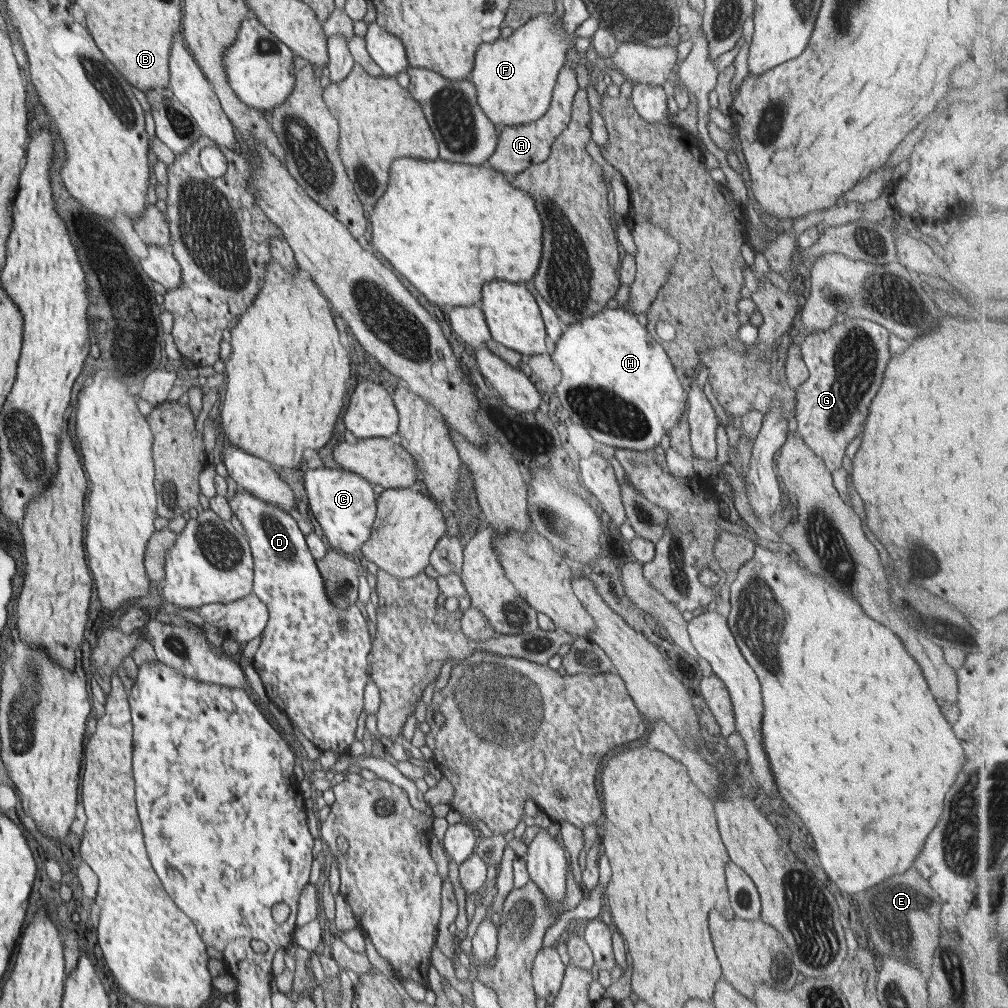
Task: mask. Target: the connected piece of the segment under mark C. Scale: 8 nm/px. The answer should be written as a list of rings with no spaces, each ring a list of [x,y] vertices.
[[[320,466],[304,472],[304,488],[308,504],[330,544],[344,554],[354,557],[371,535],[376,519],[376,494],[373,484],[361,474],[343,469]]]

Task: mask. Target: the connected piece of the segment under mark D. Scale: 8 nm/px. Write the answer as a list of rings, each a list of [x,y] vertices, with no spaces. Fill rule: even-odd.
[[[238,489],[228,502],[229,512],[240,520],[253,554],[253,592],[269,610],[269,621],[261,632],[260,645],[254,656],[253,667],[263,682],[266,699],[287,714],[292,726],[298,727],[304,736],[318,749],[334,752],[349,750],[354,742],[356,722],[363,711],[364,691],[370,679],[366,672],[371,640],[363,609],[357,605],[337,608],[326,596],[322,575],[312,557],[306,539],[296,520],[269,506],[245,489]]]

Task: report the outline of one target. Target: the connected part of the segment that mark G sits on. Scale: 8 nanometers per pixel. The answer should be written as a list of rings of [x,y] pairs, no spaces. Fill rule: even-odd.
[[[840,318],[838,322],[824,331],[808,332],[800,344],[800,353],[802,353],[802,359],[808,368],[809,377],[802,385],[795,388],[797,433],[825,462],[831,473],[842,468],[846,448],[864,431],[868,406],[882,386],[882,376],[884,376],[888,360],[891,359],[890,351],[888,351],[888,336],[889,332],[886,327],[871,320]]]

